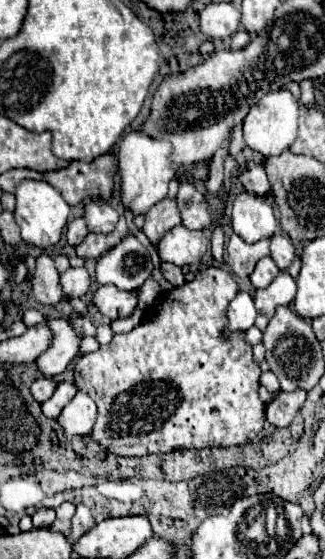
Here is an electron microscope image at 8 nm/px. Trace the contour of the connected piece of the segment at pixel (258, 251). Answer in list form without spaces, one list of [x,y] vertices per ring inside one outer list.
[[[236,233],[230,235],[230,241],[228,241],[228,265],[232,267],[232,271],[238,275],[238,277],[248,277],[252,271],[254,271],[254,265],[260,257],[266,257],[270,253],[268,249],[268,239],[262,239],[258,243],[244,243]]]

